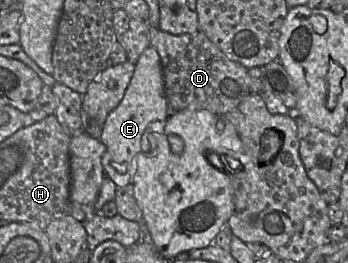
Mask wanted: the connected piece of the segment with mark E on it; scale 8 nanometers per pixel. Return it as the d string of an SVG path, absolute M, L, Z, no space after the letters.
M148 46L135 64L133 76L121 102L106 118L100 137L106 147L101 161L105 177L109 177L118 187L131 184L136 154L156 154L156 133L164 133L167 107L160 56L154 47Z

